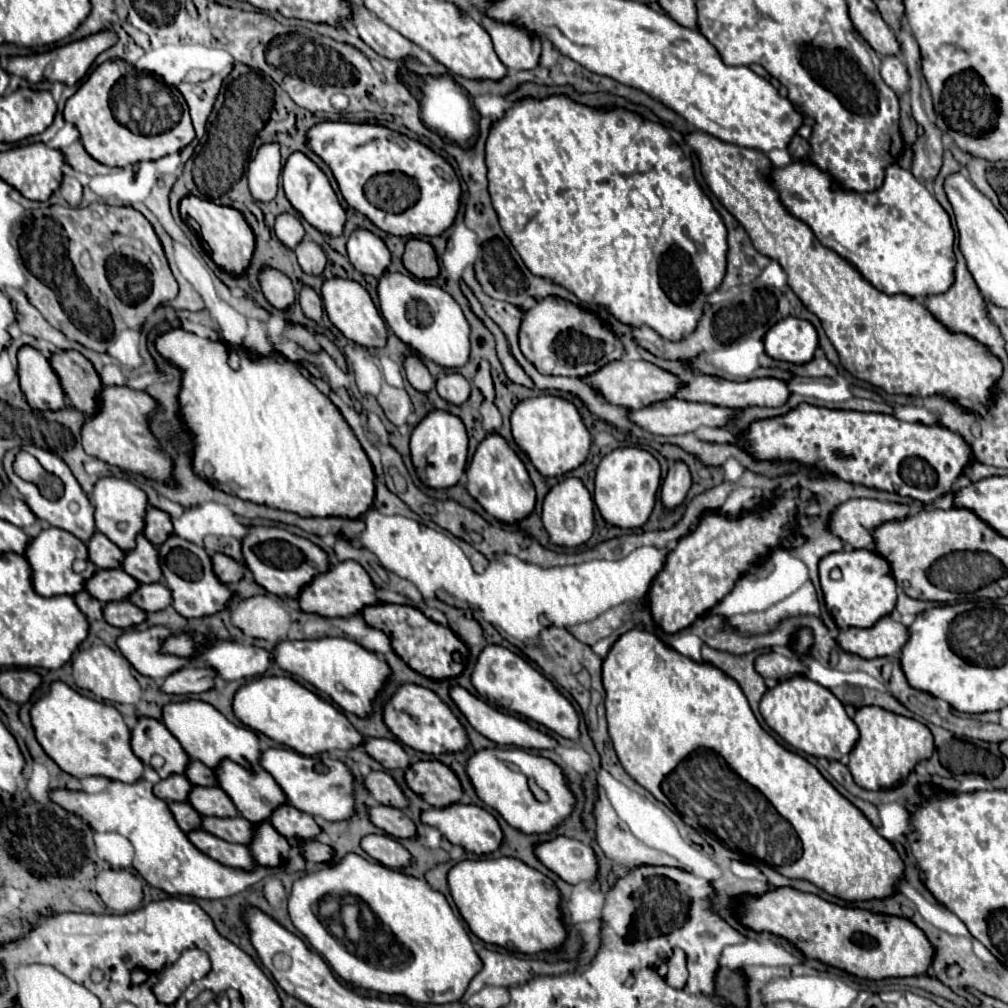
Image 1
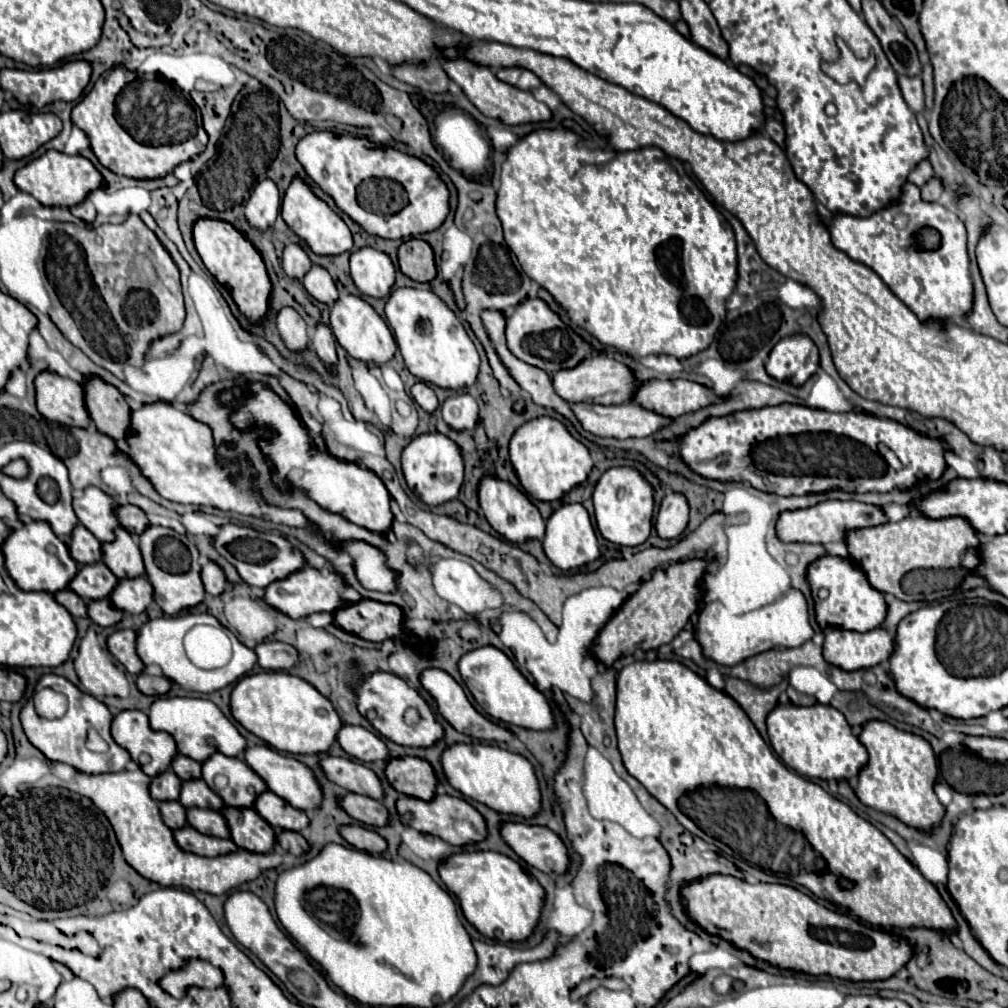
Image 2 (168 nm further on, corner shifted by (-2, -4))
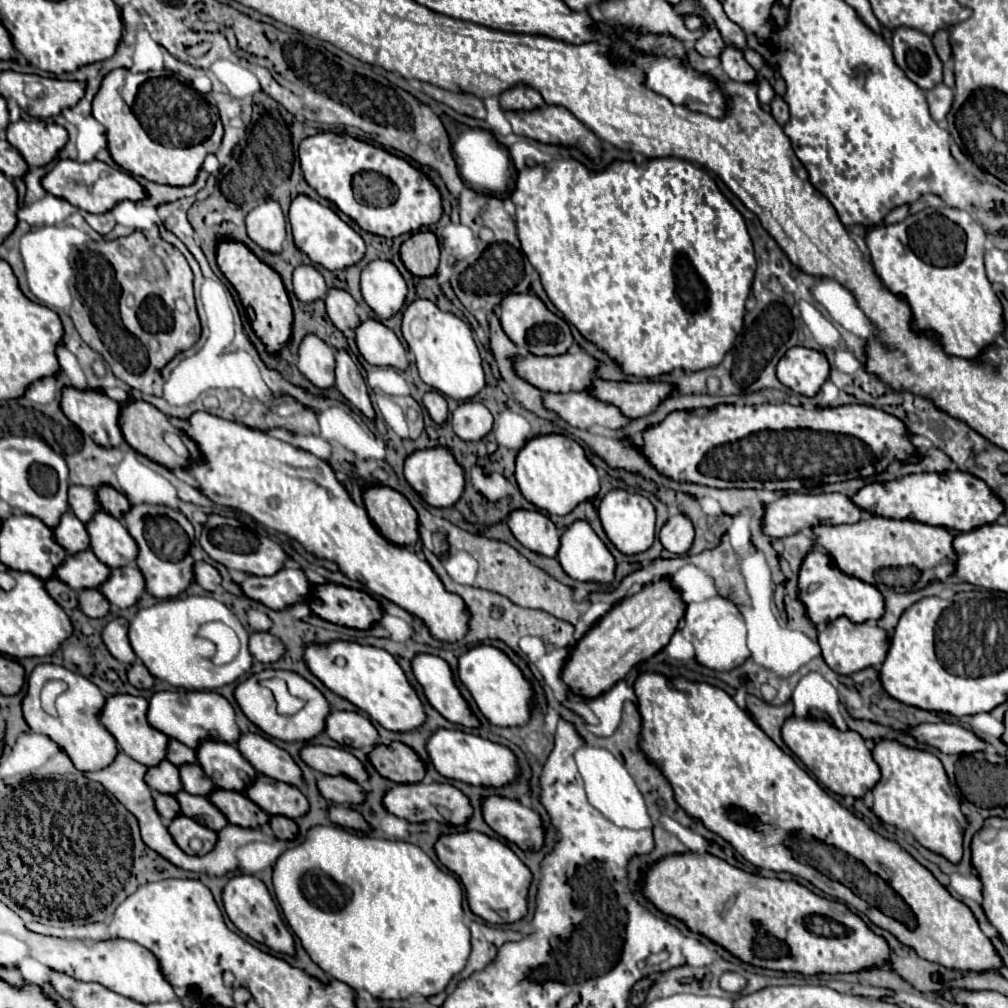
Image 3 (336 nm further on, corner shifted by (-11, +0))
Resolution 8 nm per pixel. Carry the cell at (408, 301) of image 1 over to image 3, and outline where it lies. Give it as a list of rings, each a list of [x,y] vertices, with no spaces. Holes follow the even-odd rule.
[[[416,300],[404,310],[402,336],[416,358],[420,378],[430,388],[458,402],[474,398],[484,388],[484,370],[472,330],[454,314],[442,312],[430,300]]]

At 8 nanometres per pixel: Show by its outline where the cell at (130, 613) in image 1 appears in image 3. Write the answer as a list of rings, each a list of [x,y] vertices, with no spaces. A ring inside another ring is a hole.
[[[90,588],[90,590],[82,590],[78,594],[78,608],[90,618],[104,618],[108,614],[108,610],[110,610],[110,604],[102,596],[100,590]]]

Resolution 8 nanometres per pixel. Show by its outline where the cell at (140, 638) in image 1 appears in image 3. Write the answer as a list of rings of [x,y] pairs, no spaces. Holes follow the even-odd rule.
[[[114,618],[102,628],[102,642],[106,644],[108,652],[116,660],[124,664],[132,664],[136,656],[134,656],[134,650],[130,648],[126,632],[128,632],[128,622],[124,618]]]

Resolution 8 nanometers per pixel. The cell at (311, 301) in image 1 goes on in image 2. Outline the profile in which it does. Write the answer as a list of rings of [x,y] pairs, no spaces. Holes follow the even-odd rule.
[[[317,324],[315,326],[315,332],[311,336],[311,342],[313,342],[313,348],[319,354],[319,358],[331,368],[335,364],[335,360],[337,360],[337,354],[335,354],[335,338],[331,334],[331,328],[325,326],[325,324]]]

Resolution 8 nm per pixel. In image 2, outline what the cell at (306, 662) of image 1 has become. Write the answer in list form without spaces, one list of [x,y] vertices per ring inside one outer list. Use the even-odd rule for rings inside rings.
[[[265,642],[255,648],[259,656],[259,666],[263,670],[291,670],[299,664],[299,652],[285,642]]]

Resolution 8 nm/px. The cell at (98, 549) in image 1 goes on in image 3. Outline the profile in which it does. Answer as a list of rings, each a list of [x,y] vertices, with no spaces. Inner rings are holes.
[[[68,510],[62,514],[58,526],[52,530],[54,540],[68,552],[68,554],[76,554],[82,550],[88,550],[90,546],[90,538],[86,536],[86,528],[84,524]]]

